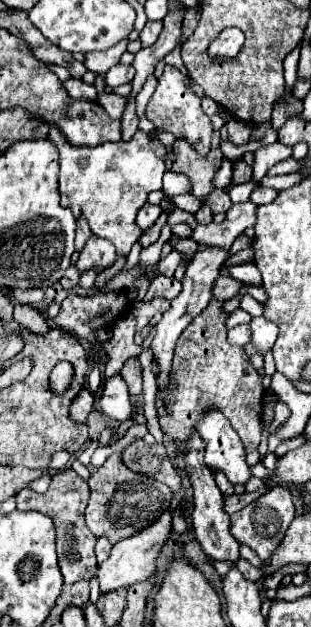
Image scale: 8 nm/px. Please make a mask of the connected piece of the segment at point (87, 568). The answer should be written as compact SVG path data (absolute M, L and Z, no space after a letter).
M65 469L53 475L53 481L47 493L35 493L31 489L23 489L17 495L17 509L19 511L41 511L43 515L51 515L57 527L57 557L59 569L63 573L65 583L77 583L81 579L91 579L97 575L97 561L95 561L95 541L97 537L87 529L83 513L89 501L89 487L73 469Z

